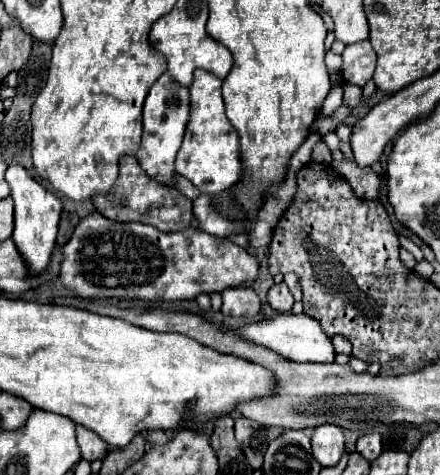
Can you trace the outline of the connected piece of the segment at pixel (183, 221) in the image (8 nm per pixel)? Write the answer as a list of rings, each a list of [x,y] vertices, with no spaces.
[[[133,155],[119,159],[119,177],[111,193],[93,197],[95,209],[113,221],[139,221],[157,227],[159,231],[179,231],[191,225],[193,203],[177,189],[169,189],[147,177]]]

